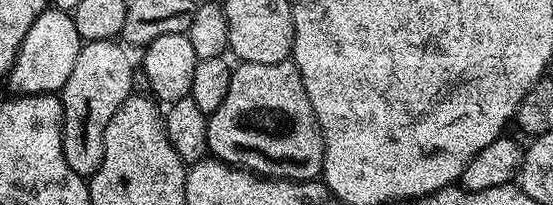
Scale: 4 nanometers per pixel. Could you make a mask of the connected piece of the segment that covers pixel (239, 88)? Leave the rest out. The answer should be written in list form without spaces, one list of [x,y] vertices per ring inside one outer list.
[[[240,62],[231,72],[229,81],[229,93],[225,93],[225,101],[217,105],[212,115],[207,116],[207,128],[209,129],[208,152],[214,158],[220,159],[231,167],[239,167],[242,171],[249,171],[252,175],[266,177],[268,179],[284,179],[286,181],[315,181],[320,178],[323,169],[323,131],[319,128],[317,117],[313,113],[313,105],[309,105],[309,93],[305,93],[303,78],[294,62],[274,63],[273,65],[257,65],[256,63]]]

